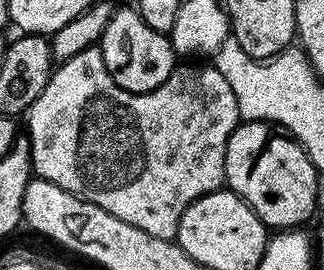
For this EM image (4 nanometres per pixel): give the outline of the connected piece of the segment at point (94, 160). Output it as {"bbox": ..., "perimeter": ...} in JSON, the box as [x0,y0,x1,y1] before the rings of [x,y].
{"bbox":[25,47,241,242],"perimeter":[[[92,47],[73,55],[73,59],[62,62],[52,72],[49,83],[45,83],[45,91],[37,95],[37,99],[25,114],[27,120],[27,133],[31,143],[31,167],[34,176],[41,181],[57,183],[65,191],[73,195],[83,197],[90,205],[96,205],[105,210],[109,215],[117,215],[125,223],[153,235],[157,239],[165,239],[174,242],[179,235],[179,224],[181,215],[187,208],[195,202],[198,197],[204,197],[210,193],[220,192],[225,185],[225,147],[229,143],[229,135],[233,135],[235,126],[240,124],[241,118],[239,108],[237,107],[237,95],[233,95],[229,82],[226,81],[225,75],[217,71],[214,64],[211,63],[179,63],[176,64],[175,70],[157,87],[148,93],[130,93],[120,87],[109,75],[105,67],[103,52],[98,47]]]}

